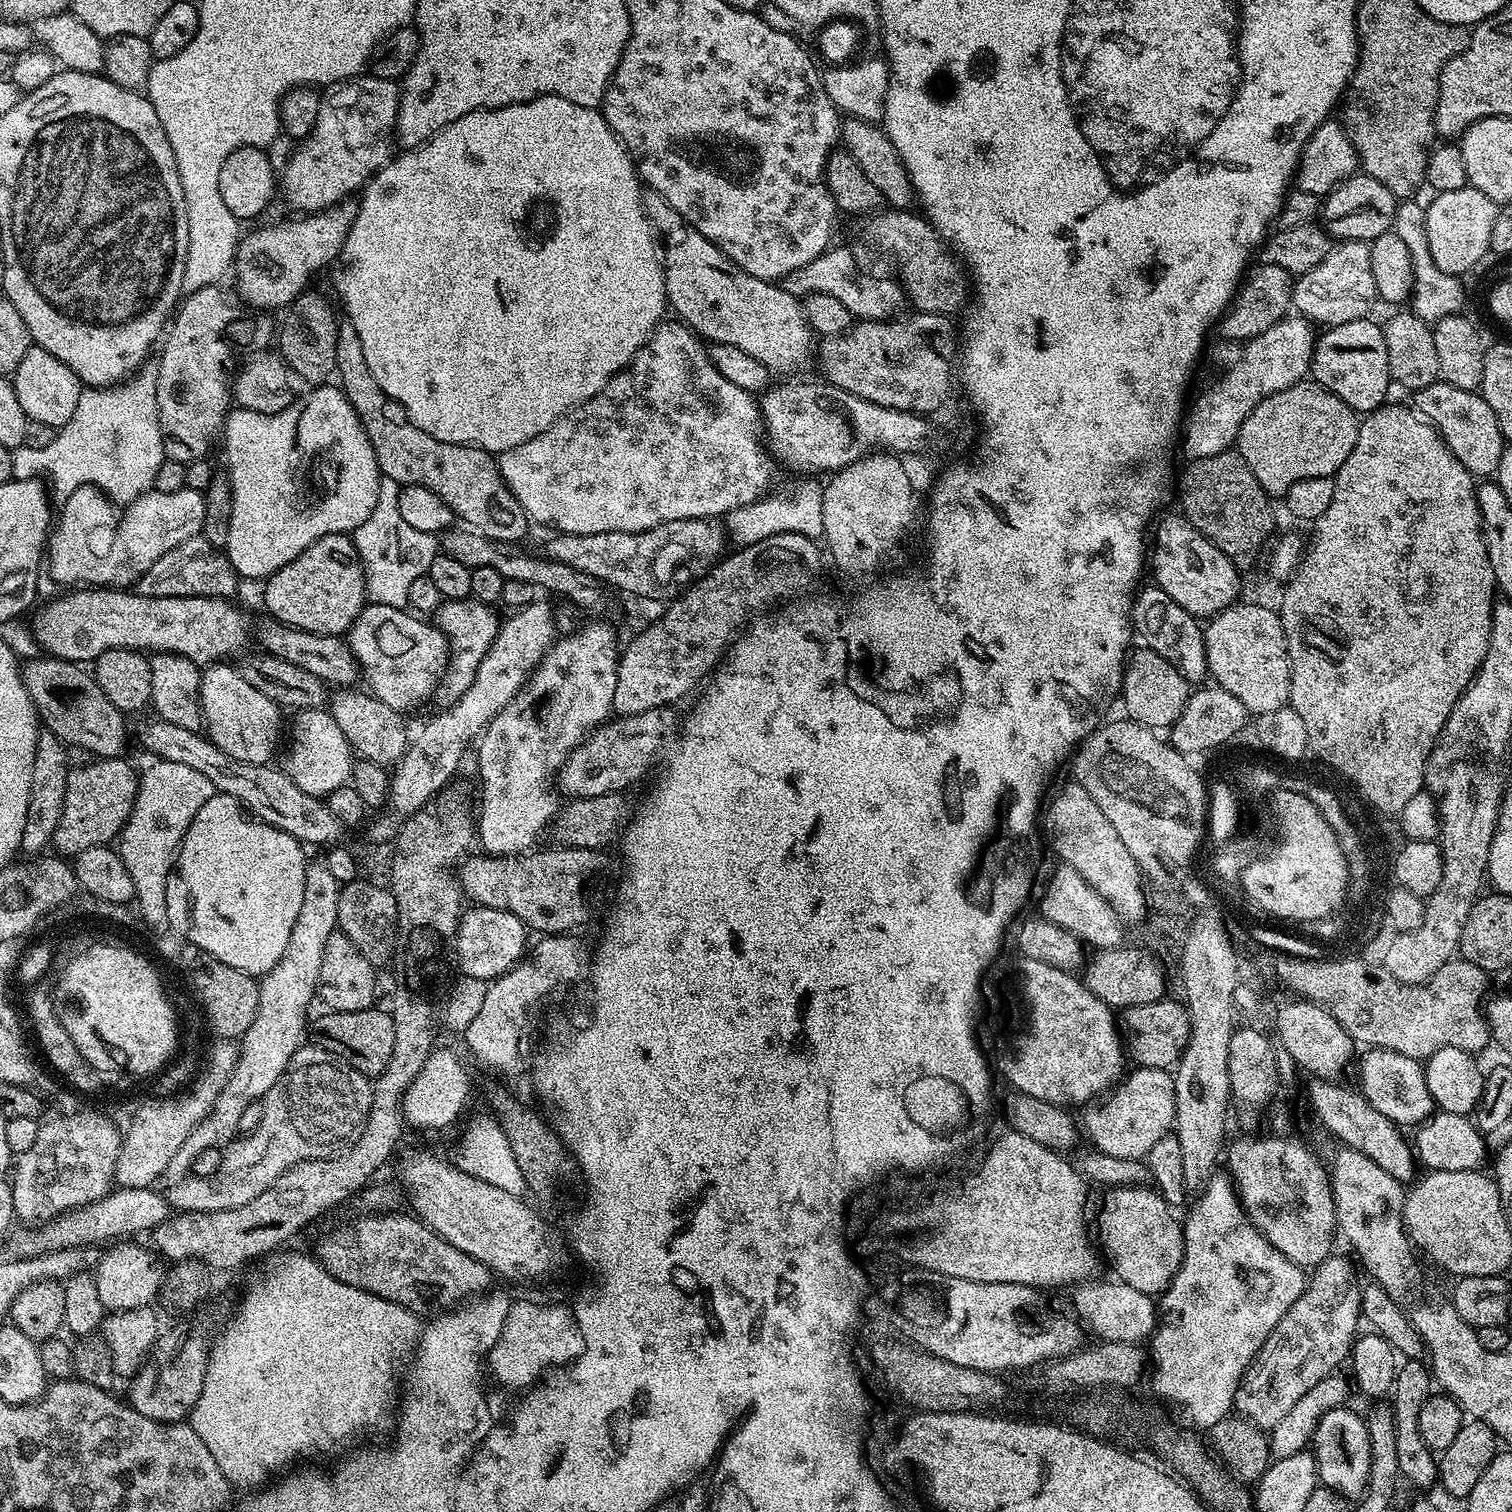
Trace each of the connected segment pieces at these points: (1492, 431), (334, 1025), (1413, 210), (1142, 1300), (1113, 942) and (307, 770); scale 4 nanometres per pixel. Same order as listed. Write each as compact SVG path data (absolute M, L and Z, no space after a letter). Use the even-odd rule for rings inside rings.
M1437 382L1415 389L1414 396L1415 411L1436 429L1454 458L1458 458L1458 462L1462 462L1473 477L1488 478L1496 473L1498 462L1502 462L1506 441L1498 426L1498 418L1494 418L1494 410L1490 410L1479 391L1458 390L1458 386Z
M373 1006L357 1012L325 1011L325 1016L316 1020L315 1043L344 1060L350 1067L356 1068L369 1078L379 1076L390 1062L390 1054L394 1054L394 1022L391 1011Z
M1416 198L1399 201L1392 227L1398 238L1402 238L1406 250L1410 250L1410 262L1414 274L1410 310L1427 324L1433 325L1442 318L1457 315L1463 309L1460 307L1464 304L1464 288L1460 285L1461 277L1446 274L1446 270L1438 270L1437 264L1434 263L1434 258L1430 254L1430 242L1426 242L1425 205L1419 204L1418 201Z
M1093 1278L1077 1287L1076 1312L1081 1325L1093 1337L1101 1341L1130 1342L1140 1344L1147 1341L1155 1332L1158 1323L1158 1304L1155 1299L1142 1290L1134 1290L1134 1286L1126 1286L1115 1279L1100 1280ZM1092 1331L1092 1332L1091 1332Z
M1066 863L1059 865L1060 869L1048 880L1048 889L1044 892L1044 897L1040 900L1039 915L1060 927L1064 927L1070 934L1074 934L1083 941L1085 945L1093 949L1114 948L1125 943L1125 925L1113 908L1110 907L1074 870Z
M305 708L297 711L292 720L292 741L288 744L288 761L282 764L288 777L306 790L306 794L326 798L334 790L345 787L352 779L354 753L346 742L338 722L334 722L331 711L324 708Z

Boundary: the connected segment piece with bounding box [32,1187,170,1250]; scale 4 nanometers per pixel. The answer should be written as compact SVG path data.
M122 1188L103 1196L98 1203L89 1204L87 1208L81 1208L69 1212L41 1227L40 1232L33 1238L33 1249L59 1250L61 1248L83 1248L88 1244L100 1244L103 1240L115 1241L117 1238L132 1238L135 1232L151 1233L153 1228L164 1223L170 1215L170 1205L163 1195L160 1196L152 1188Z

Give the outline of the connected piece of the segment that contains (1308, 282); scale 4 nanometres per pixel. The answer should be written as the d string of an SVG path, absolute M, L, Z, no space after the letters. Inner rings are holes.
M1346 240L1337 243L1306 274L1292 285L1292 308L1313 325L1331 326L1365 319L1378 304L1374 274L1370 271L1370 243L1367 240Z

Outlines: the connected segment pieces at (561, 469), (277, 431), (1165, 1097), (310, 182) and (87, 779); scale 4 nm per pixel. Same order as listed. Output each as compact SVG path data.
M661 323L660 327L652 333L651 340L632 359L631 364L624 371L619 372L594 398L582 402L577 408L571 408L550 426L546 426L542 434L534 434L534 438L522 442L522 446L514 446L514 450L499 453L498 463L504 484L512 491L514 498L518 498L529 521L536 523L537 520L540 524L553 524L556 527L555 531L560 534L645 532L662 522L724 518L736 508L761 499L769 491L767 488L772 484L774 460L761 436L762 417L757 397L751 392L742 390L742 386L734 386L734 382L730 382L718 372L709 349L702 343L701 337L697 336L687 324L668 323Z
M325 382L308 390L305 396L297 395L286 410L278 410L278 414L258 414L258 410L246 410L239 406L233 407L224 420L224 431L222 433L222 445L228 451L228 469L226 475L232 483L232 509L230 510L230 538L226 555L232 567L236 570L237 577L244 578L249 572L256 576L261 572L264 578L273 576L282 566L294 562L298 554L302 554L318 538L338 534L339 532L351 534L366 518L370 518L370 510L374 510L374 502L378 502L378 490L380 489L381 475L378 466L378 458L374 458L374 446L370 446L370 438L350 402L346 398L344 389L332 382Z
M1133 1067L1111 1096L1109 1104L1087 1109L1089 1112L1084 1116L1084 1124L1082 1120L1083 1131L1096 1143L1093 1145L1097 1152L1105 1152L1114 1158L1144 1160L1151 1147L1167 1137L1176 1123L1176 1082L1173 1073L1163 1068Z
M361 74L352 76L349 80L339 80L321 95L318 118L310 134L297 143L300 145L293 150L292 157L284 168L284 176L282 172L282 196L284 192L285 198L300 211L297 213L315 214L324 211L331 204L349 199L353 194L359 193L364 185L393 159L392 144L394 145L399 105L400 89L397 81L383 80L374 74Z
M96 758L93 764L69 767L66 802L62 802L62 818L58 818L58 830L54 830L51 843L61 857L75 858L91 848L111 845L119 837L132 814L138 789L137 769L132 769L126 761Z

